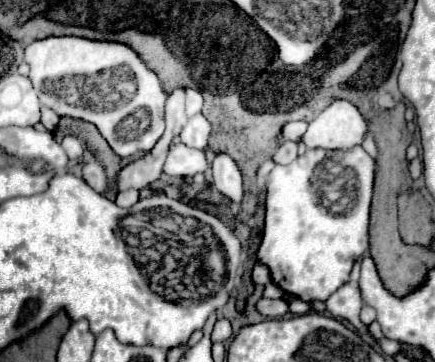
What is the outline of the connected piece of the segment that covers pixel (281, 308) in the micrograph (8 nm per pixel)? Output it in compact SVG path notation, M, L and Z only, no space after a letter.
M263 298L259 304L257 304L259 312L269 316L269 318L283 318L285 314L289 314L289 304L281 298L281 300L269 300L269 298Z

